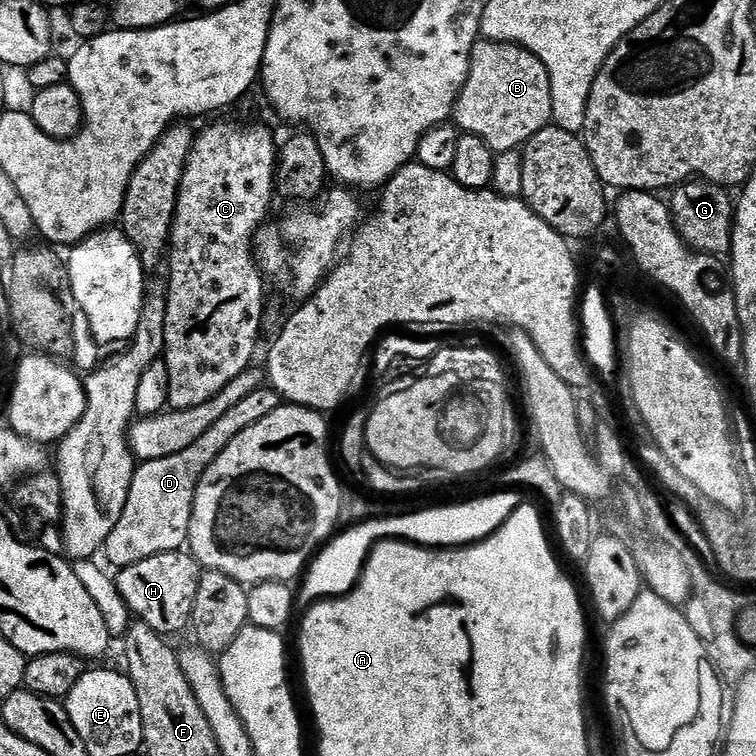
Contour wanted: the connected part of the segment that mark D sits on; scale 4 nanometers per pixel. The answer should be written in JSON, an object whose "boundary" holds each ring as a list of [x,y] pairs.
{"boundary":[[[271,386],[259,388],[218,418],[218,422],[214,422],[206,434],[200,435],[198,442],[186,446],[186,450],[170,454],[170,458],[143,461],[130,482],[130,494],[122,518],[118,518],[118,526],[114,526],[102,549],[102,556],[113,564],[113,569],[154,558],[154,554],[181,551],[188,542],[194,494],[208,467],[216,461],[218,454],[222,454],[222,450],[226,450],[226,446],[230,446],[230,442],[234,442],[234,438],[238,438],[238,434],[242,434],[242,430],[250,430],[254,422],[262,422],[266,414],[274,414],[274,410],[281,406],[280,395]]]}

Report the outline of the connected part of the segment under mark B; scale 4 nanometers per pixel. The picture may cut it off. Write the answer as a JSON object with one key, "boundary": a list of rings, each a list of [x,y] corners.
{"boundary":[[[483,38],[477,40],[472,48],[468,77],[456,99],[454,124],[461,133],[469,132],[482,138],[482,142],[489,144],[495,153],[523,149],[538,130],[552,124],[552,95],[546,66],[542,66],[534,54],[516,44],[500,44],[497,40]]]}

